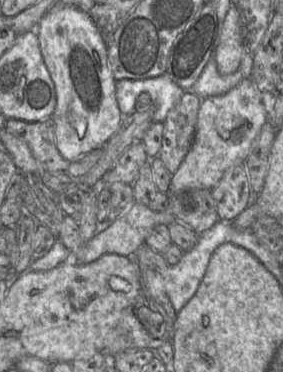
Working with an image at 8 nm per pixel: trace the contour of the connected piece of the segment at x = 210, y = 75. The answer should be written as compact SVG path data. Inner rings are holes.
M214 48L201 75L192 86L191 91L201 99L223 95L237 86L242 79L243 76L239 70L230 75L219 74L216 66Z

